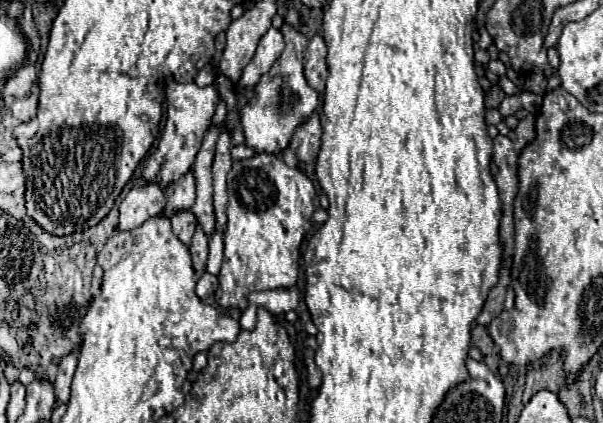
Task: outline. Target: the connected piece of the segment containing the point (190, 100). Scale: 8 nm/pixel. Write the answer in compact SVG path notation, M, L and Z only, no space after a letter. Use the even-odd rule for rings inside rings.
M172 77L164 79L164 91L166 91L166 125L158 145L150 149L150 153L146 155L140 173L146 183L154 183L160 189L166 189L170 183L178 181L182 175L190 171L194 157L202 145L202 137L208 131L214 109L220 101L214 85L198 87L196 83L178 83Z

